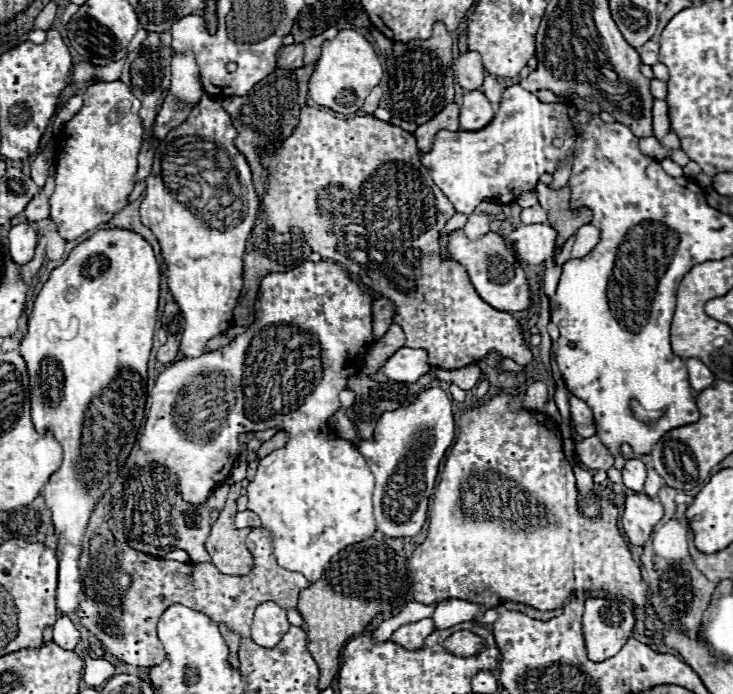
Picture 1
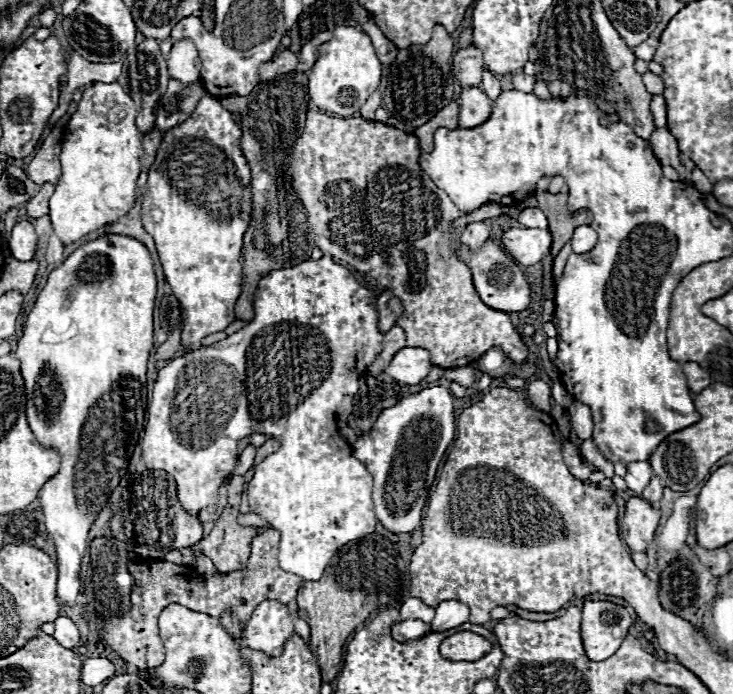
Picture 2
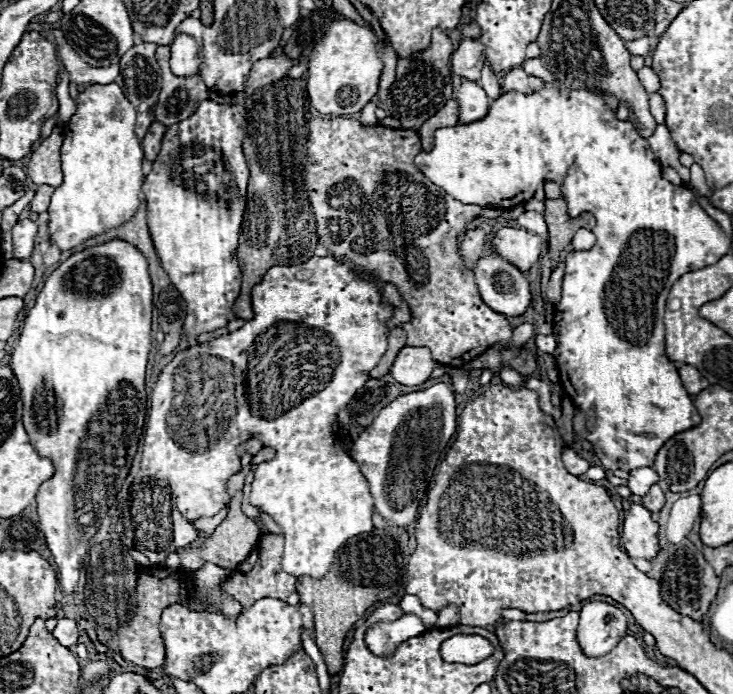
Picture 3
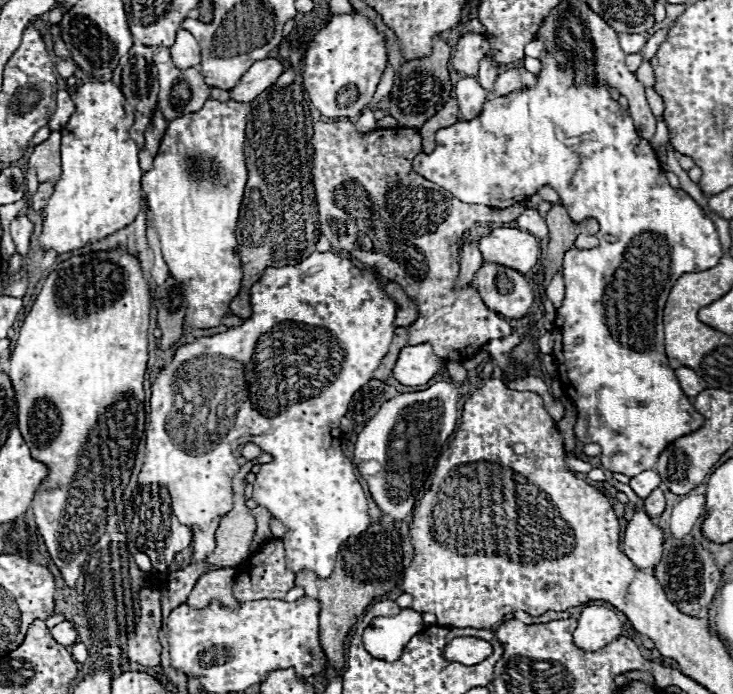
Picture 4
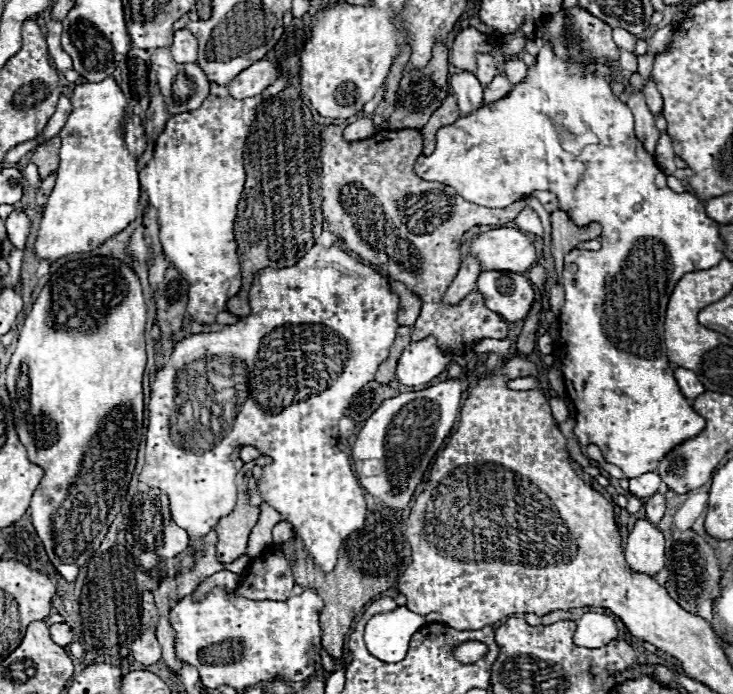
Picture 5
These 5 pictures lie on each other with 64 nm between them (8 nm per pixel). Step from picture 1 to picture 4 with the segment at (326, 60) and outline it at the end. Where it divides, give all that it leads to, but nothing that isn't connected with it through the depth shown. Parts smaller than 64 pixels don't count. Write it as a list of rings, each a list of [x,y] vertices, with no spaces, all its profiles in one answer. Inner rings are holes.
[[[360,12],[332,16],[330,22],[314,36],[304,56],[304,88],[310,102],[328,118],[358,116],[372,100],[380,76],[388,62],[384,34]]]

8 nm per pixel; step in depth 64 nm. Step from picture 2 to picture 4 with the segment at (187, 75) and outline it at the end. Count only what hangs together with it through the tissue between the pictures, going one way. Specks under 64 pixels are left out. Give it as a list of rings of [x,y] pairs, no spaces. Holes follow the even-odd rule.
[[[178,30],[176,42],[170,48],[170,54],[172,54],[174,66],[180,70],[196,68],[200,64],[200,46],[198,46],[196,38],[186,30]]]

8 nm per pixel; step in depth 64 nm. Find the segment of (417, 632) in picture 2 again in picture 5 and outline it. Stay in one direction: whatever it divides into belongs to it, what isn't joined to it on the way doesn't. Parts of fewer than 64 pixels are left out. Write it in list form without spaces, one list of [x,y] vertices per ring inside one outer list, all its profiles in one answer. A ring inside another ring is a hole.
[[[398,606],[386,614],[376,614],[368,620],[364,630],[366,648],[382,662],[400,662],[408,652],[410,638],[424,624],[426,618],[406,606]]]

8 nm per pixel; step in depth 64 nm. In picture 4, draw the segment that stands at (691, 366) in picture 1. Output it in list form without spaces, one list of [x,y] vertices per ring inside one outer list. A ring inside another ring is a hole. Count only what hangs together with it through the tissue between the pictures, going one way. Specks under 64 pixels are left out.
[[[678,368],[676,370],[676,376],[680,380],[680,386],[682,390],[686,392],[686,396],[698,396],[704,388],[706,388],[706,382],[692,370],[692,368]]]

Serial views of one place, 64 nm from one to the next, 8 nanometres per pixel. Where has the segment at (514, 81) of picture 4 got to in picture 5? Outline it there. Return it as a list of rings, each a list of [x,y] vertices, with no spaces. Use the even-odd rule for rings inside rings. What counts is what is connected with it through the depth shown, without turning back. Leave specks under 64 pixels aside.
[[[498,74],[498,76],[484,88],[484,104],[490,104],[490,102],[496,102],[496,100],[504,98],[512,88],[514,88],[514,84],[512,84],[504,74]]]

